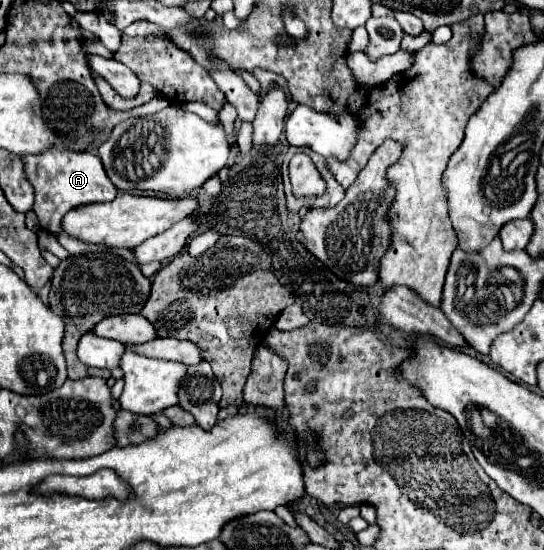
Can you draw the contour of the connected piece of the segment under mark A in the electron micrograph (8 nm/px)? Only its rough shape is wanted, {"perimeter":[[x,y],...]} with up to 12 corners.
{"perimeter":[[93,152],[21,156],[33,212],[57,234],[61,216],[109,202],[117,188]]}

